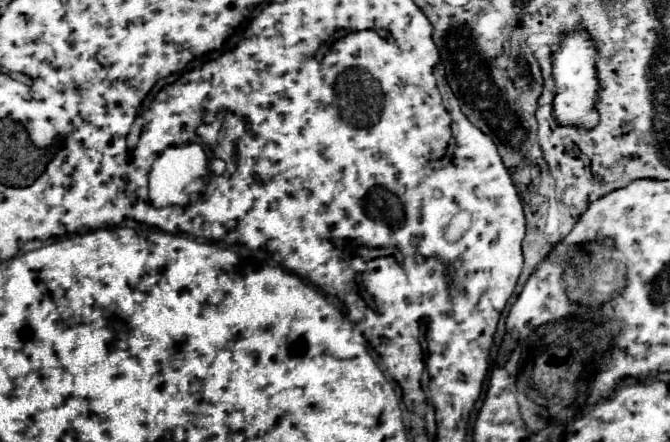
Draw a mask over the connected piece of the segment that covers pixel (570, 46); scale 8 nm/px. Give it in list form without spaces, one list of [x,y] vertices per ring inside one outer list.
[[[586,28],[566,30],[562,34],[564,42],[552,54],[552,78],[554,78],[554,100],[552,100],[552,116],[558,126],[576,126],[576,128],[596,128],[600,122],[600,114],[596,110],[596,98],[600,92],[600,78],[596,68],[596,40],[590,36]]]

